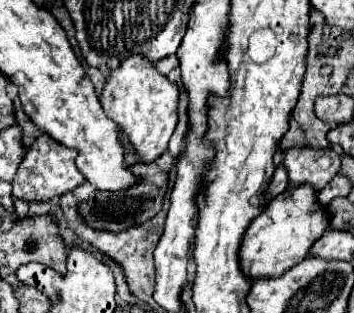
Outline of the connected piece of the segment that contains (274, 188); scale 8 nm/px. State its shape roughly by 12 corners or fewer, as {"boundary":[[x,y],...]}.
{"boundary":[[279,164],[273,172],[265,200],[289,188],[287,170]]}

